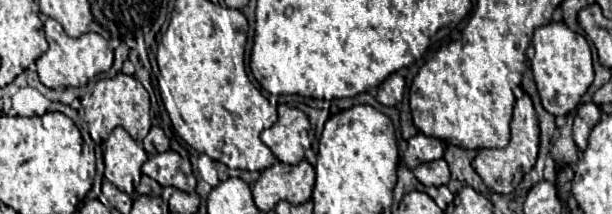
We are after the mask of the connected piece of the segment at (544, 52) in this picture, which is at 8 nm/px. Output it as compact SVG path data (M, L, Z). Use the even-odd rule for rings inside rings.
M550 22L534 32L532 46L536 50L536 56L532 58L532 72L542 98L542 106L554 116L570 114L594 80L592 52L586 38L574 34L564 22Z

